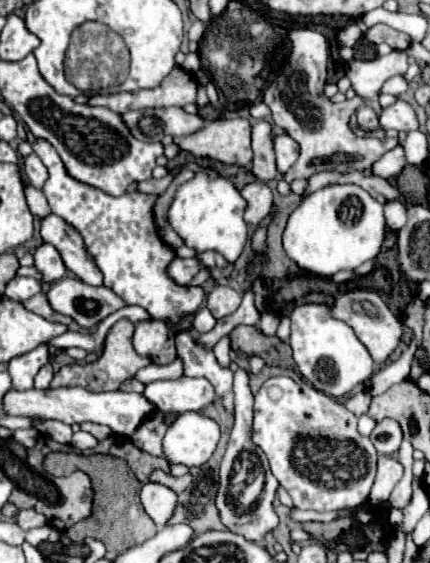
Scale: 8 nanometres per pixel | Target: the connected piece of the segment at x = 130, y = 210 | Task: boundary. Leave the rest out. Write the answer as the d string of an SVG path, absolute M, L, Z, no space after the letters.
M37 138L33 144L33 152L49 170L49 180L45 182L43 194L51 206L51 212L79 230L85 240L85 248L93 254L97 268L105 276L107 288L123 298L125 304L143 306L153 316L153 320L179 320L179 316L191 314L201 306L201 302L205 300L201 288L185 288L173 284L173 280L165 276L165 268L169 266L169 260L173 260L175 252L171 252L155 232L155 196L141 192L125 192L125 196L119 198L105 196L105 192L97 192L97 188L77 184L77 180L73 180L65 172L57 150L49 142Z

